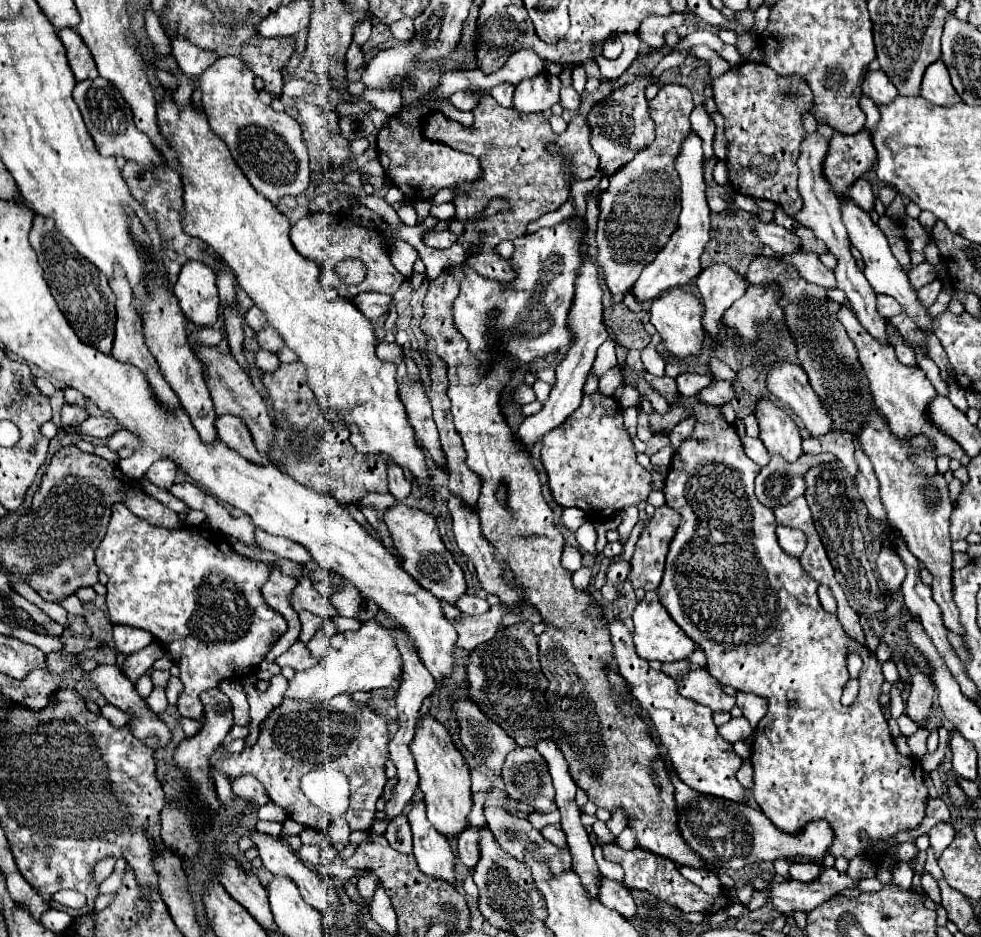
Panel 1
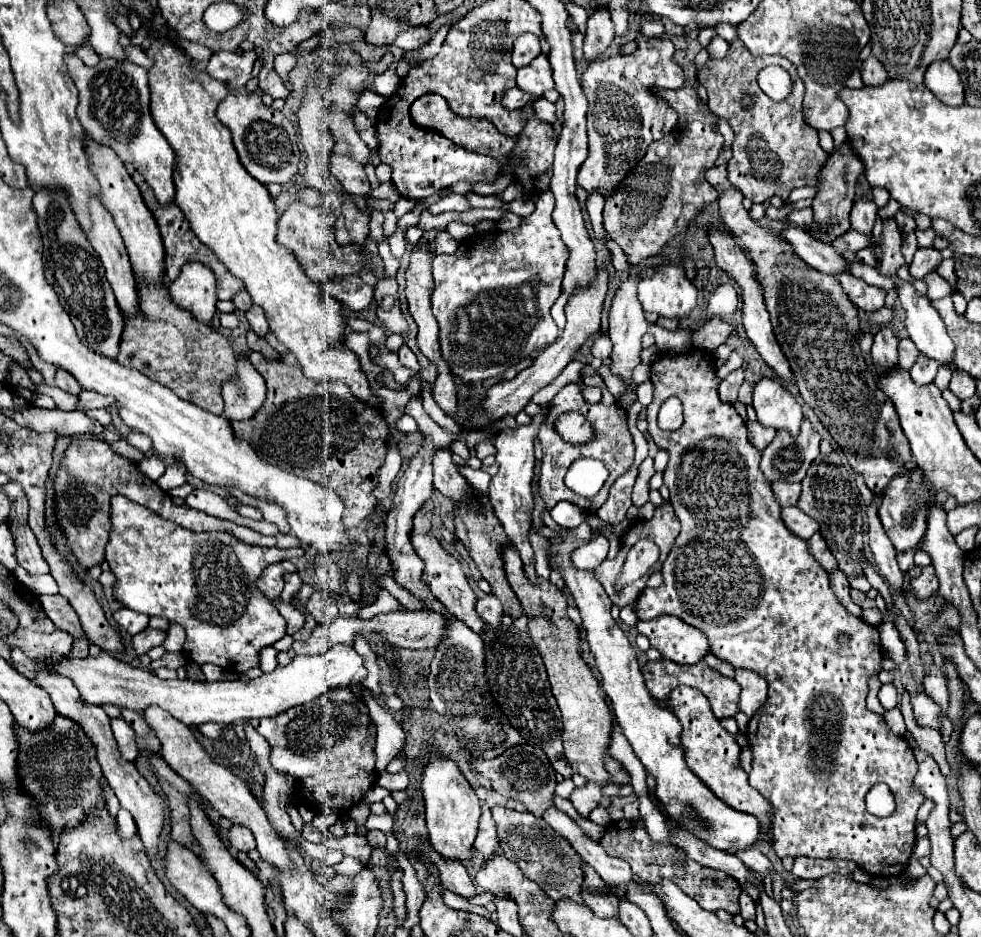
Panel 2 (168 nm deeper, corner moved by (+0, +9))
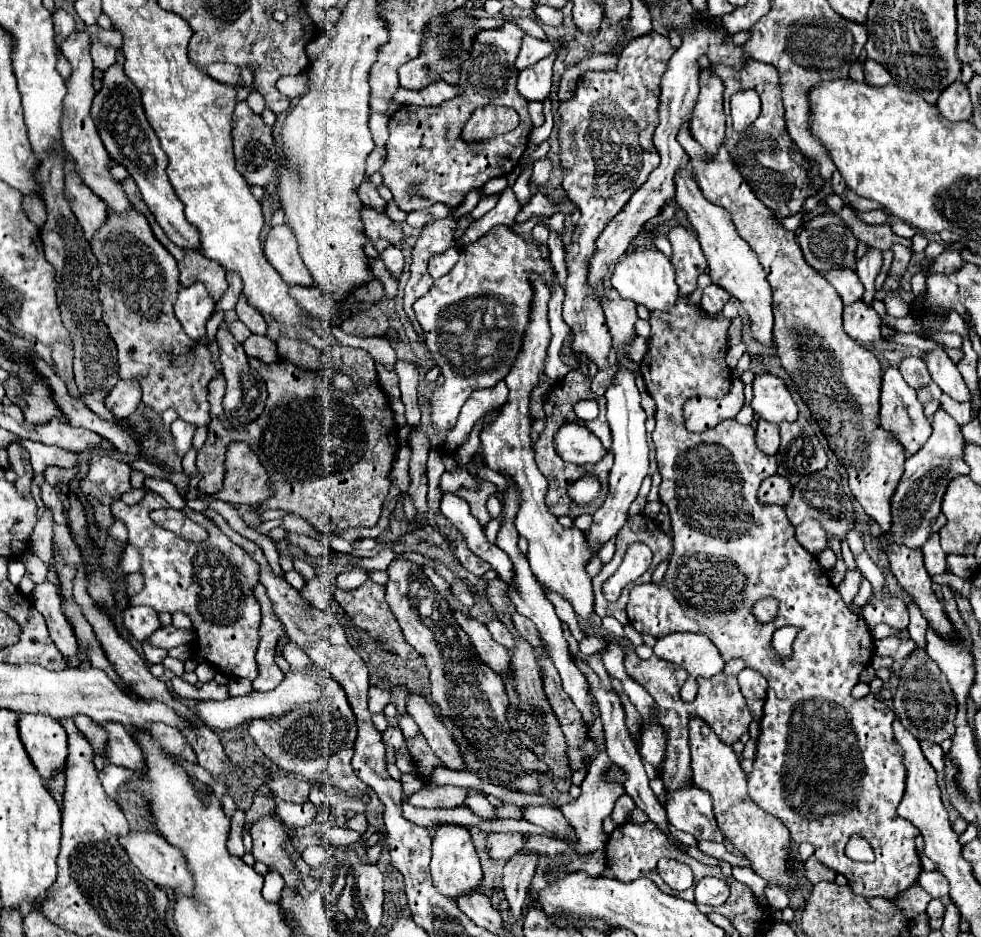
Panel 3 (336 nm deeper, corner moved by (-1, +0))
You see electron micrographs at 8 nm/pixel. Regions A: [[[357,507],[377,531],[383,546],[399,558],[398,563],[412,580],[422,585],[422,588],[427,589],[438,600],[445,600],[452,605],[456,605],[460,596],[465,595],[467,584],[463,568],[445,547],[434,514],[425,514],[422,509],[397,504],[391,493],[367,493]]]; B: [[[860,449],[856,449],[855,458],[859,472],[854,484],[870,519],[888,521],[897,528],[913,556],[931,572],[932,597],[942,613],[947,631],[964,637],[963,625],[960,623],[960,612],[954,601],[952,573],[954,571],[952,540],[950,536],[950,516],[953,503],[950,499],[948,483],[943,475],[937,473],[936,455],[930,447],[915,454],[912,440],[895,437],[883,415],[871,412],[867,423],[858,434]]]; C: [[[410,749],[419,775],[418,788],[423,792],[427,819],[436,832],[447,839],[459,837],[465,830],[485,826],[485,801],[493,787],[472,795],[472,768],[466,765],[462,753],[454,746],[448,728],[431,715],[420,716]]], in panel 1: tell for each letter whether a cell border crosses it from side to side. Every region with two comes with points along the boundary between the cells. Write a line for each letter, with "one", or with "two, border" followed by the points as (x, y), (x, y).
A: two, border (396, 505), (390, 506), (384, 512), (383, 522), (393, 547), (400, 555), (401, 565)
B: two, border (861, 448), (878, 479), (879, 496), (882, 506), (886, 510), (887, 520)
C: two, border (472, 795), (472, 807), (466, 815), (465, 829)

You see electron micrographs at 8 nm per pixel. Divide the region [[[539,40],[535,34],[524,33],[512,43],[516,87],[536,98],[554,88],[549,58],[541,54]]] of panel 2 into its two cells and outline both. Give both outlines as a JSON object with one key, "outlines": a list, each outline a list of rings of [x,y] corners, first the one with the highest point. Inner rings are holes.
{"outlines":[[[[524,33],[513,39],[512,62],[515,70],[530,65],[531,61],[541,54],[540,37]]],[[[539,54],[530,65],[515,70],[516,87],[536,98],[543,97],[554,88],[549,58]]]]}

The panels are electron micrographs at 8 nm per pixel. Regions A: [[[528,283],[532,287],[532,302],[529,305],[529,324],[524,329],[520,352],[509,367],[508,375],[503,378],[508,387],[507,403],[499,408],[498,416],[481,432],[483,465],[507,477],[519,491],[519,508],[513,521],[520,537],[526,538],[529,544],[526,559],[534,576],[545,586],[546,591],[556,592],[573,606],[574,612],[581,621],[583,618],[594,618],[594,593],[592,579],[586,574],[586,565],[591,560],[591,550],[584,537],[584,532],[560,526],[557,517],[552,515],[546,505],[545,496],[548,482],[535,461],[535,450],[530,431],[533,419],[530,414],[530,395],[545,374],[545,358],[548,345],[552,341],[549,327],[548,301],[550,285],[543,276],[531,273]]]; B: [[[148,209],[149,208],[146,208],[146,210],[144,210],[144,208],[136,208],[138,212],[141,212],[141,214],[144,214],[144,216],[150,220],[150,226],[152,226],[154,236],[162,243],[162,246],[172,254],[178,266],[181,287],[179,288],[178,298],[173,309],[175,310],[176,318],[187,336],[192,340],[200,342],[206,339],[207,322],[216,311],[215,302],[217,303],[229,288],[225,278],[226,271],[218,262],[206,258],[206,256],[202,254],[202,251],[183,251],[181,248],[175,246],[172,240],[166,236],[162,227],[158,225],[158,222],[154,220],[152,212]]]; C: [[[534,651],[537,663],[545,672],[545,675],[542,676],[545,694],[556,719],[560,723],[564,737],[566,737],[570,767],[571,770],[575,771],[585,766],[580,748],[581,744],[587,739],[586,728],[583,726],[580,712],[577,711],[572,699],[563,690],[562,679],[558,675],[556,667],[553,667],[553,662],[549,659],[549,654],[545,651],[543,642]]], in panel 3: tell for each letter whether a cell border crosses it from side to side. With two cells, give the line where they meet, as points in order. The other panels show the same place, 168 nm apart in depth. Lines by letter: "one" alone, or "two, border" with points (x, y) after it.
A: one
B: two, border (181, 287), (194, 282), (200, 282), (215, 301)
C: one

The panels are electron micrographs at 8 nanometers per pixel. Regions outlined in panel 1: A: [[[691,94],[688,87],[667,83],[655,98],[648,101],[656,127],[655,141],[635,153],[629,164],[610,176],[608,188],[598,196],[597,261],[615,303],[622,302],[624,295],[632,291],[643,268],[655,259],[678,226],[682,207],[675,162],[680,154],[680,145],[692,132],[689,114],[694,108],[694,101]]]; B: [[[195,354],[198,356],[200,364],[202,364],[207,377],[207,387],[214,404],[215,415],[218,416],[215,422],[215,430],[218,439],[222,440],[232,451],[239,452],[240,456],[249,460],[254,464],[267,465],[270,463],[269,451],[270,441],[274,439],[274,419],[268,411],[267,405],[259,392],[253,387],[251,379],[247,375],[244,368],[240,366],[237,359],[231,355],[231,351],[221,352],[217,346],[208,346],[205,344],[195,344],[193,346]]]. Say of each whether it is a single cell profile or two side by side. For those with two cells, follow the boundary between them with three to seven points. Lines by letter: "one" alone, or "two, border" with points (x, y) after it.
A: one
B: two, border (218, 416), (222, 413), (236, 415), (246, 425), (255, 447), (260, 452), (268, 455)

